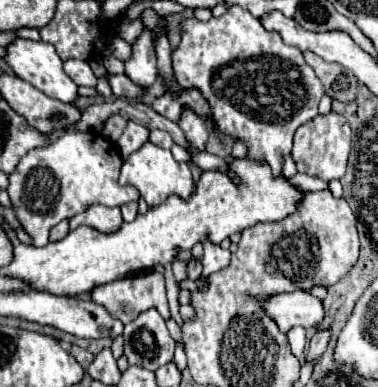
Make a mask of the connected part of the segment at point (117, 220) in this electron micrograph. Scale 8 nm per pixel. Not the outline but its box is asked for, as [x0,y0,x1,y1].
[69,205,121,231]

